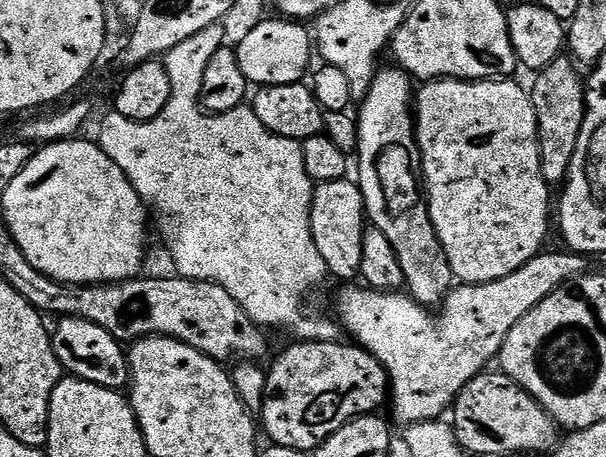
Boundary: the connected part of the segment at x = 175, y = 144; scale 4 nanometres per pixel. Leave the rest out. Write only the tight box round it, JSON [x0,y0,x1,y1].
[95,24,343,341]

